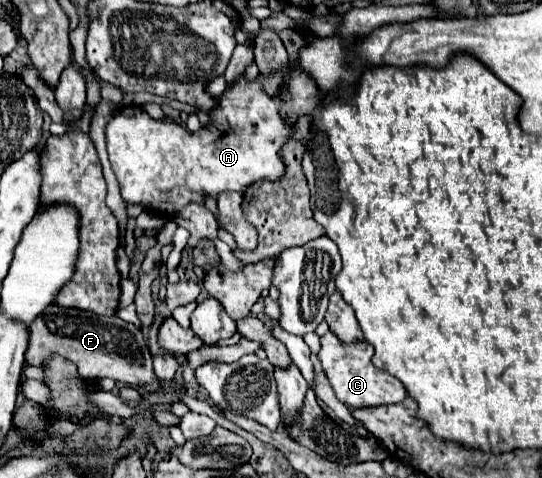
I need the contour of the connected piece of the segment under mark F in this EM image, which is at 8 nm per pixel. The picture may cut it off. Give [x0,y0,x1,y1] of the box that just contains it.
[25,305,159,391]

